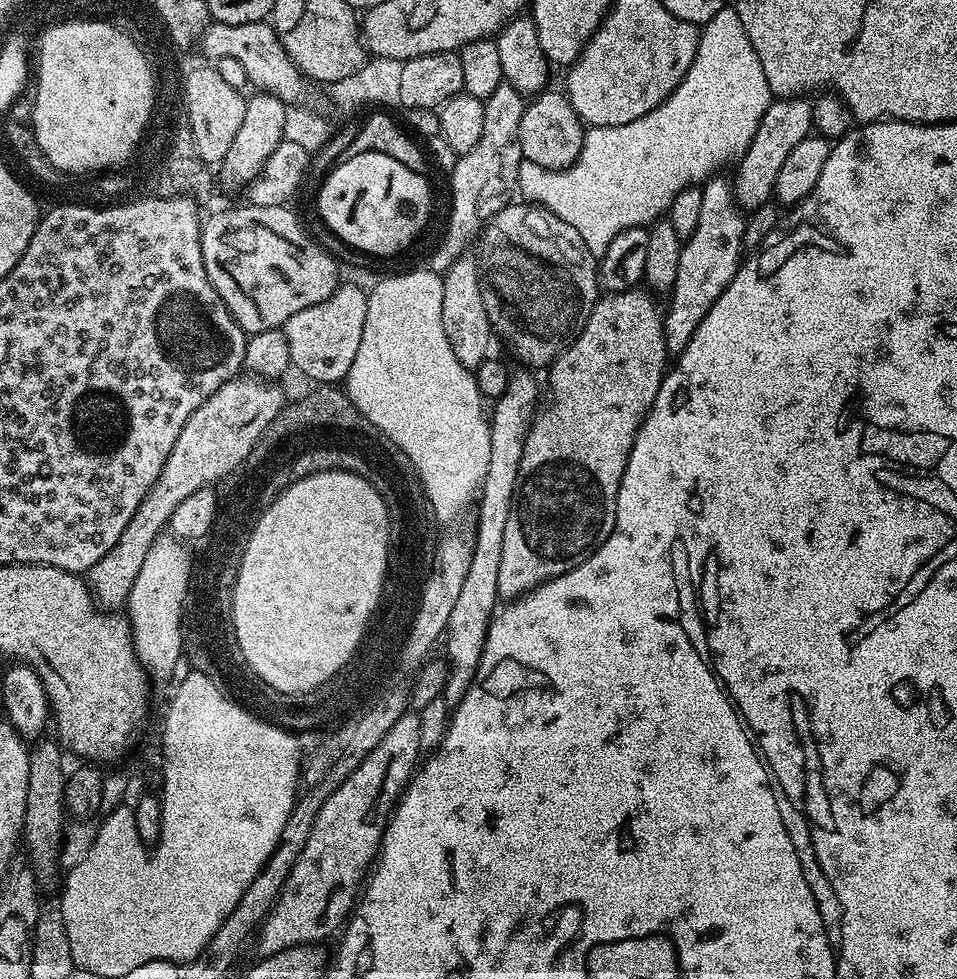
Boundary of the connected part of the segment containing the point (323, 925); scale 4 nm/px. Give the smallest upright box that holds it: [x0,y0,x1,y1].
[256,710,424,957]

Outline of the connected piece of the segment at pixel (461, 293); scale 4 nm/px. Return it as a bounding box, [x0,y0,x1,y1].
[442,254,494,370]

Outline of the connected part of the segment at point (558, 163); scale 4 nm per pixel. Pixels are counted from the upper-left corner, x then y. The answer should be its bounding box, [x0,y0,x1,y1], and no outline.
[518,90,586,172]

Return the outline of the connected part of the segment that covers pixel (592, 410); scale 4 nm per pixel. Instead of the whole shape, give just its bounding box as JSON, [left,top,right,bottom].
[498,287,670,602]

